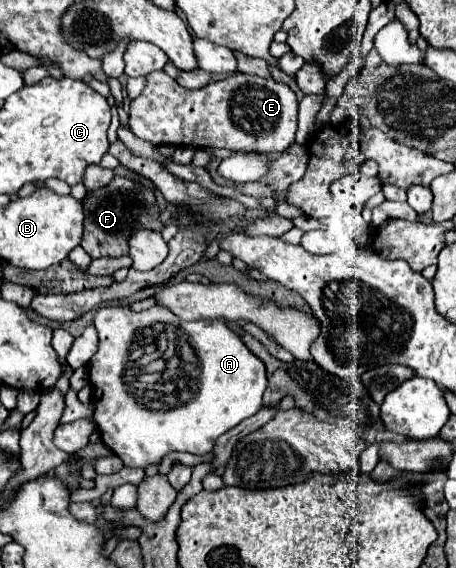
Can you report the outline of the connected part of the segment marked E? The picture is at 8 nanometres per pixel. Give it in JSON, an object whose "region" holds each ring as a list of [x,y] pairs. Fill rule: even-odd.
{"region":[[[160,70],[146,76],[142,94],[130,104],[128,124],[138,138],[154,146],[280,152],[294,142],[298,100],[286,84],[254,74],[236,72],[200,90],[188,90]]]}

